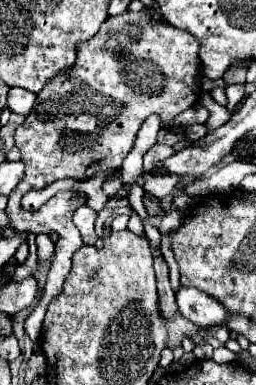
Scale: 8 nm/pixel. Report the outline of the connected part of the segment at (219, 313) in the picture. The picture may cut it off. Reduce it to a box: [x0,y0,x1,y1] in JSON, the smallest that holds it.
[175,288,233,328]

